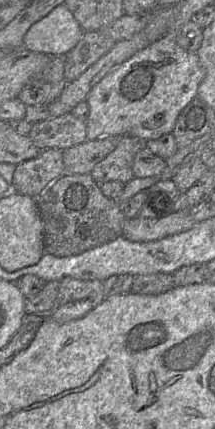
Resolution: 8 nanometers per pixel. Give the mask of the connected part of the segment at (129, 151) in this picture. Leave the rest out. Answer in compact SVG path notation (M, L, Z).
M120 137L116 148L94 166L91 176L99 184L108 181L128 183L134 178L134 157L138 151L146 147L145 142L137 137Z

